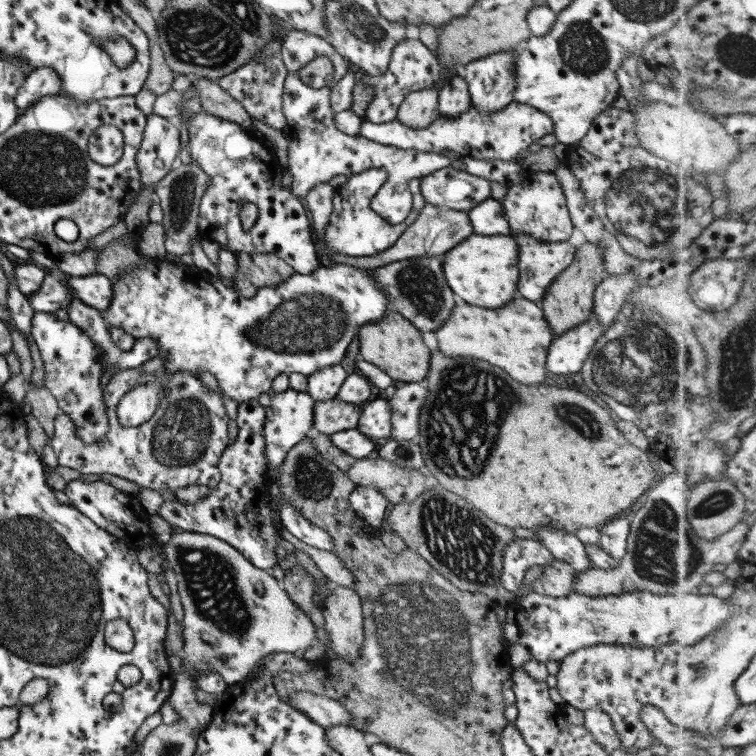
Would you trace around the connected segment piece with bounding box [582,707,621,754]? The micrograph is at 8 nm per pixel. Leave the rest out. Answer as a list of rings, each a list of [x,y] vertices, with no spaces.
[[[598,707],[585,709],[583,714],[583,726],[590,732],[593,740],[604,748],[604,751],[611,753],[620,748],[621,741],[613,730],[609,716],[603,713]]]

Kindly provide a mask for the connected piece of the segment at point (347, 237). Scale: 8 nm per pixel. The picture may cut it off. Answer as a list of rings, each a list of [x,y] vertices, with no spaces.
[[[367,168],[363,172],[347,176],[347,181],[339,185],[332,193],[332,211],[329,223],[325,225],[324,247],[330,251],[340,252],[345,256],[362,257],[373,256],[387,250],[397,237],[408,228],[426,205],[419,192],[419,178],[410,181],[410,196],[412,207],[409,215],[400,224],[389,224],[373,213],[370,207],[372,196],[380,190],[386,181],[386,172],[382,168]]]

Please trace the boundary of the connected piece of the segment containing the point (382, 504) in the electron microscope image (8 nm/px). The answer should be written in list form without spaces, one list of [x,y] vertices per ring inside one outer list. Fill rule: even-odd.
[[[354,485],[348,496],[350,510],[353,511],[365,524],[380,531],[385,525],[385,510],[387,499],[371,486]]]

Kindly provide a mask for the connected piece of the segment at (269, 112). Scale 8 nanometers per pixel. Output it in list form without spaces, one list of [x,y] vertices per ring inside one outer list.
[[[277,55],[263,59],[262,63],[251,60],[233,72],[215,80],[217,86],[228,96],[231,96],[249,117],[254,121],[273,128],[282,130],[285,127],[285,120],[281,110],[282,87],[285,77],[289,71],[285,68],[283,61]]]

